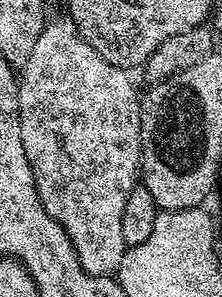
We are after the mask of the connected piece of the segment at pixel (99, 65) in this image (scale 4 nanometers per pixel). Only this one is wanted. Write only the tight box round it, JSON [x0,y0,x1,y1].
[18,16,141,276]

